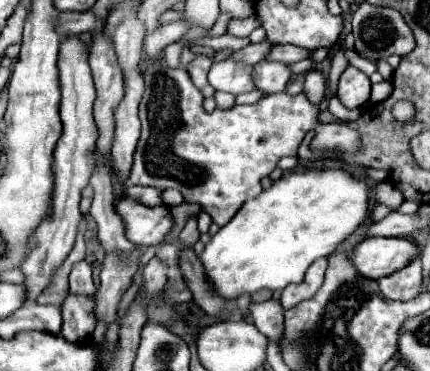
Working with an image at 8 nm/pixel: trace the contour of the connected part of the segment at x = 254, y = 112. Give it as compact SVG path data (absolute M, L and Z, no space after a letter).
M142 59L142 79L144 95L138 113L142 121L142 135L134 153L128 185L178 189L186 203L198 203L218 227L226 225L244 201L256 197L262 191L260 179L274 171L280 157L296 155L304 135L318 125L318 107L312 105L306 95L264 95L254 105L234 105L228 111L216 109L214 113L206 113L202 109L204 95L192 83L186 69L170 69L158 59Z

